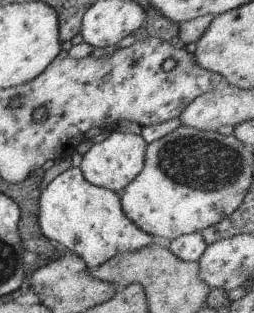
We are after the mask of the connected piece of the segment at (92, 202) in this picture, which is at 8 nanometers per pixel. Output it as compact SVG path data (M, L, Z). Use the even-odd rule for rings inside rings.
M70 167L56 176L40 194L40 212L38 212L38 224L40 232L49 238L50 242L62 248L66 247L68 252L80 255L85 265L91 271L111 259L115 255L129 251L143 249L152 243L157 243L156 238L147 232L140 230L132 224L123 213L120 204L120 194L102 187L90 184L78 167Z

